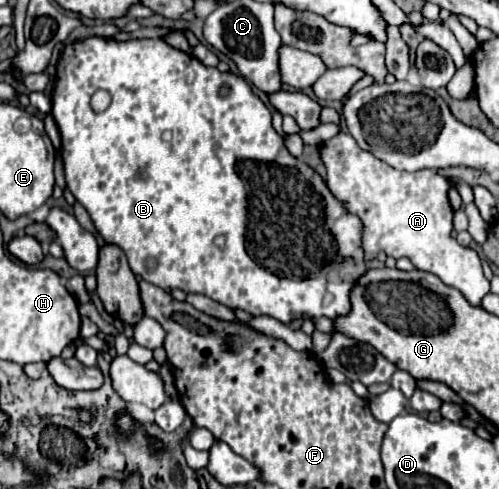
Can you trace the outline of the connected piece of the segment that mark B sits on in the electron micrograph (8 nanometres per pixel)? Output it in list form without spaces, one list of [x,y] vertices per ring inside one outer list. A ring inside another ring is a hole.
[[[87,37],[75,43],[67,43],[65,49],[61,51],[51,103],[53,103],[51,115],[61,133],[61,157],[63,157],[67,187],[75,195],[75,199],[87,209],[103,241],[113,243],[125,251],[129,259],[129,267],[135,275],[167,291],[177,287],[183,289],[185,293],[201,293],[211,297],[213,301],[223,303],[229,309],[239,307],[257,317],[269,315],[279,319],[281,323],[289,323],[299,317],[311,319],[321,315],[333,319],[339,315],[347,315],[351,311],[349,293],[357,283],[359,275],[363,275],[367,269],[363,249],[361,249],[361,229],[363,229],[361,221],[355,215],[351,215],[333,197],[325,181],[311,167],[307,167],[287,151],[283,137],[271,125],[269,107],[251,91],[249,83],[243,77],[233,73],[221,73],[217,67],[207,67],[193,55],[173,49],[171,45],[165,43],[165,39],[117,41],[107,37]],[[223,85],[229,87],[227,95],[219,93]],[[97,89],[109,91],[113,99],[103,113],[95,113],[89,105],[89,99]],[[219,233],[227,235],[223,247],[213,243],[213,237]],[[147,259],[155,259],[157,265],[153,269],[147,269],[145,265]]]

